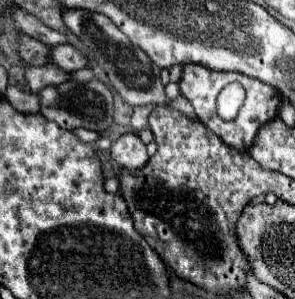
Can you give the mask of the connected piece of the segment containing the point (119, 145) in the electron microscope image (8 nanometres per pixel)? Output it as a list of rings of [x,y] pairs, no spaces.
[[[122,134],[112,144],[112,160],[126,170],[140,170],[148,164],[150,156],[146,152],[146,144],[138,134]]]

